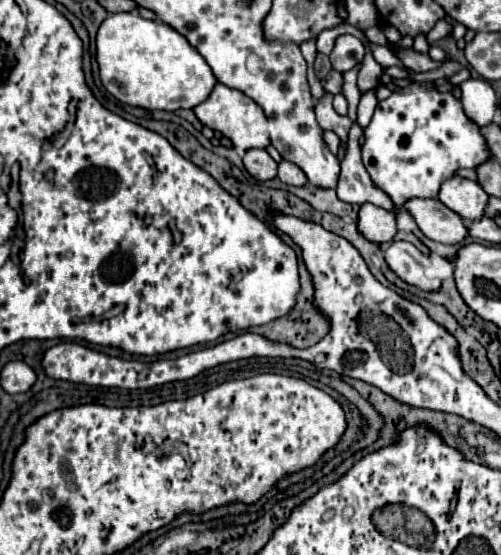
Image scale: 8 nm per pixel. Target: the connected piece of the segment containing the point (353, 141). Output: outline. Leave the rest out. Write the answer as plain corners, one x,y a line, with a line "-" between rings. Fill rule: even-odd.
353,123
351,131
349,131
347,153
341,161
337,197
345,203
357,203
357,205
363,205
365,201
369,201
399,217
401,211
391,203
391,197
385,191
379,191
379,187
375,187
375,183
371,183
371,177
367,175
367,171
361,163
361,147
359,147
361,133
363,133
363,129
357,123

